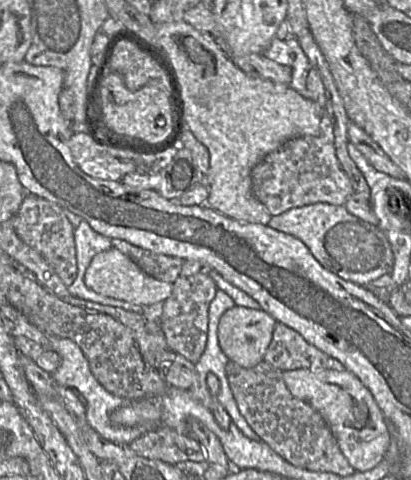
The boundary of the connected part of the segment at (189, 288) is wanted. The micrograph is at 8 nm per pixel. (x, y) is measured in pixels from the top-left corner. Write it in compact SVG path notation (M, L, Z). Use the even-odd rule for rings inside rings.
M203 273L179 277L172 285L171 295L163 302L161 328L168 348L196 364L206 347L209 306L218 291L218 287L209 274Z

